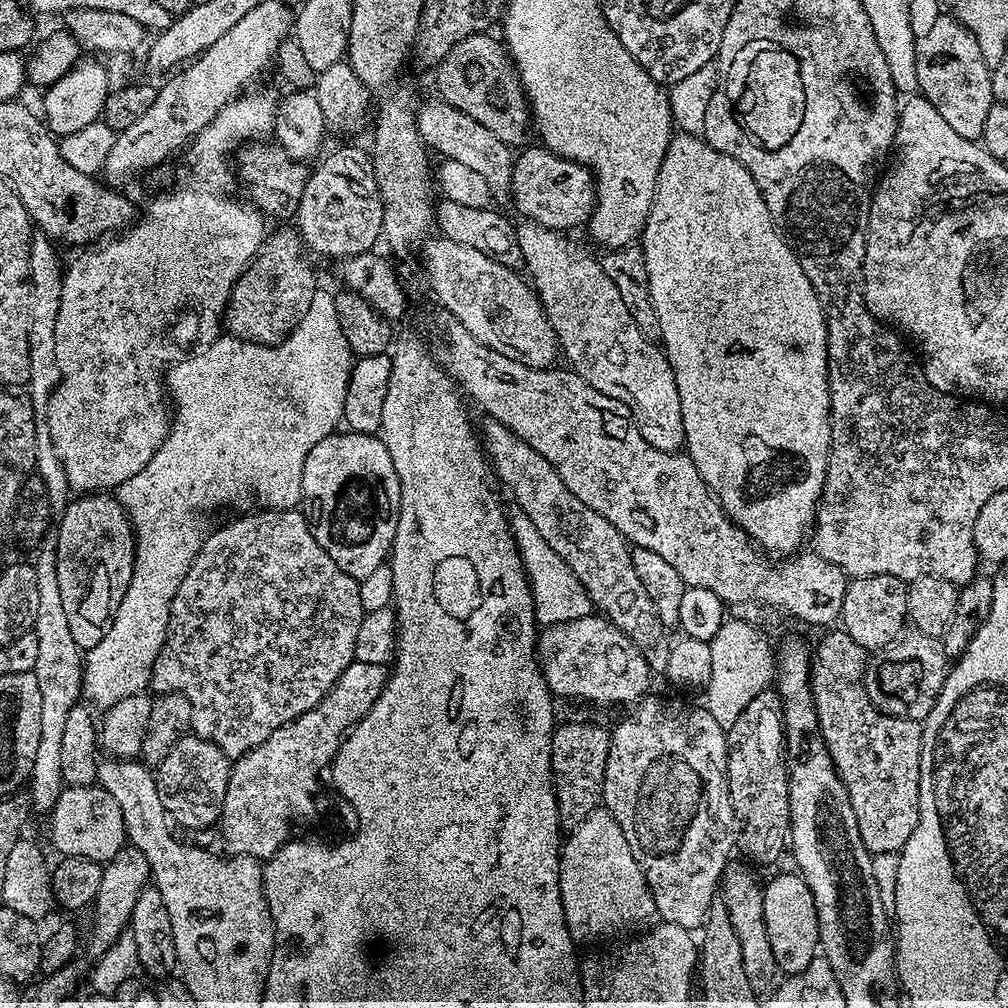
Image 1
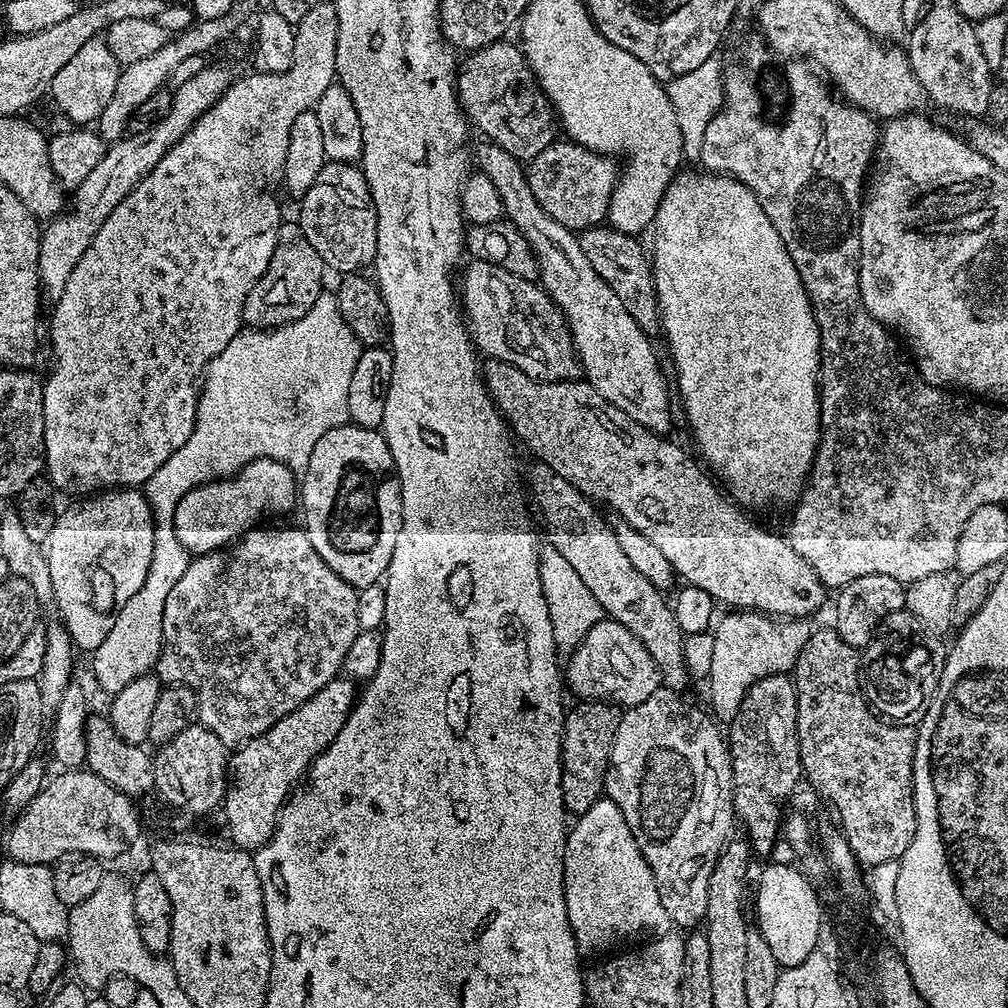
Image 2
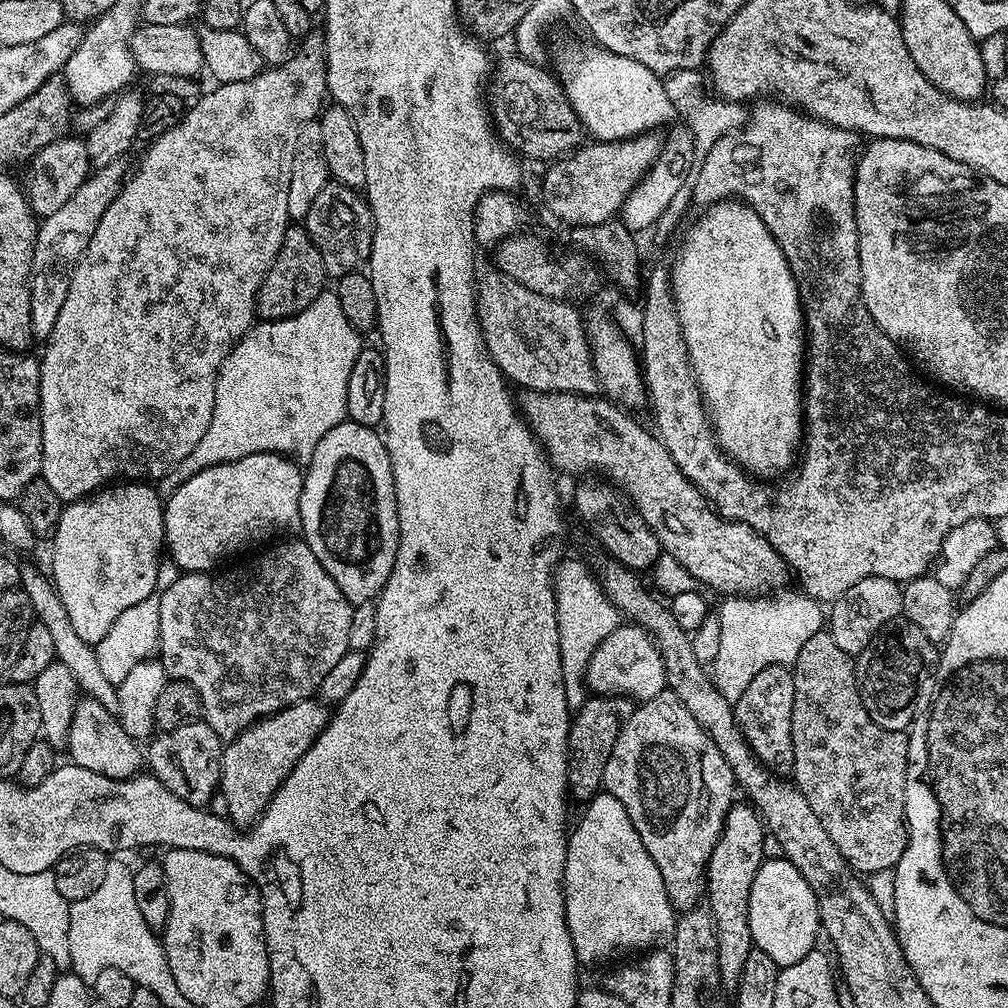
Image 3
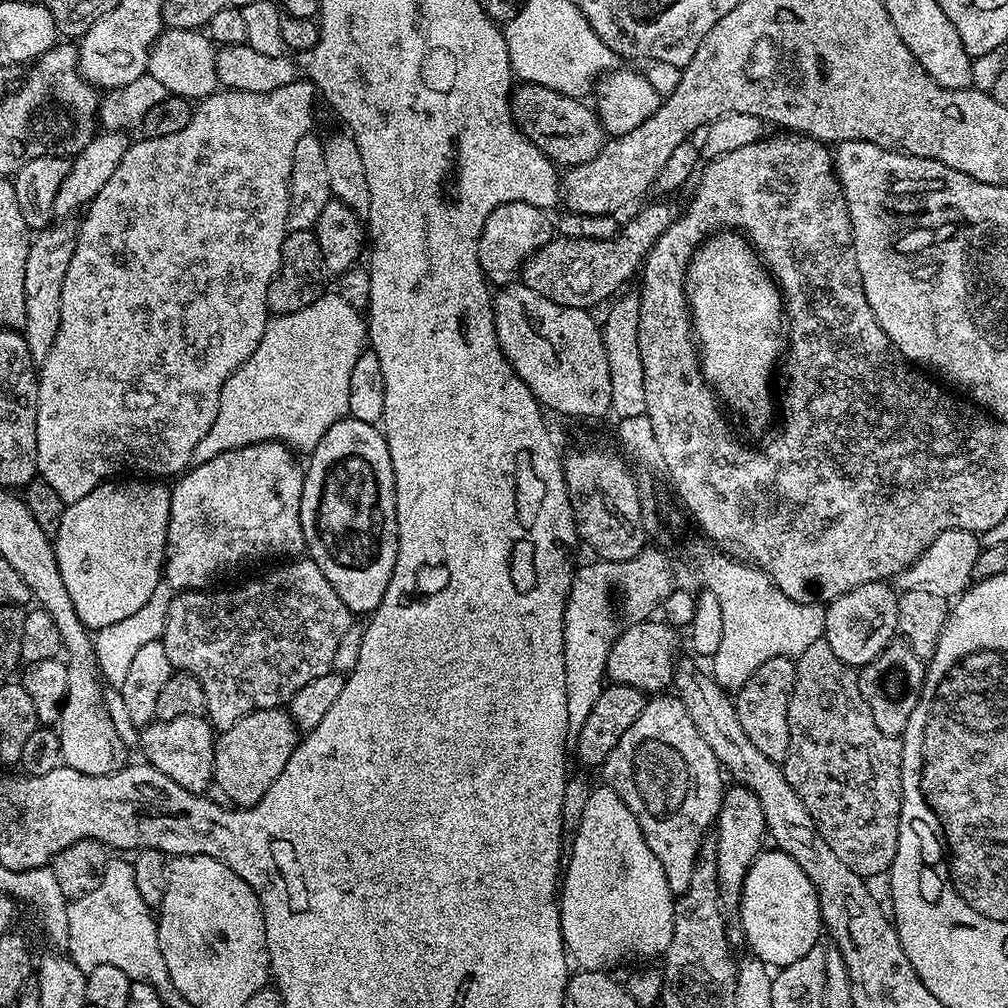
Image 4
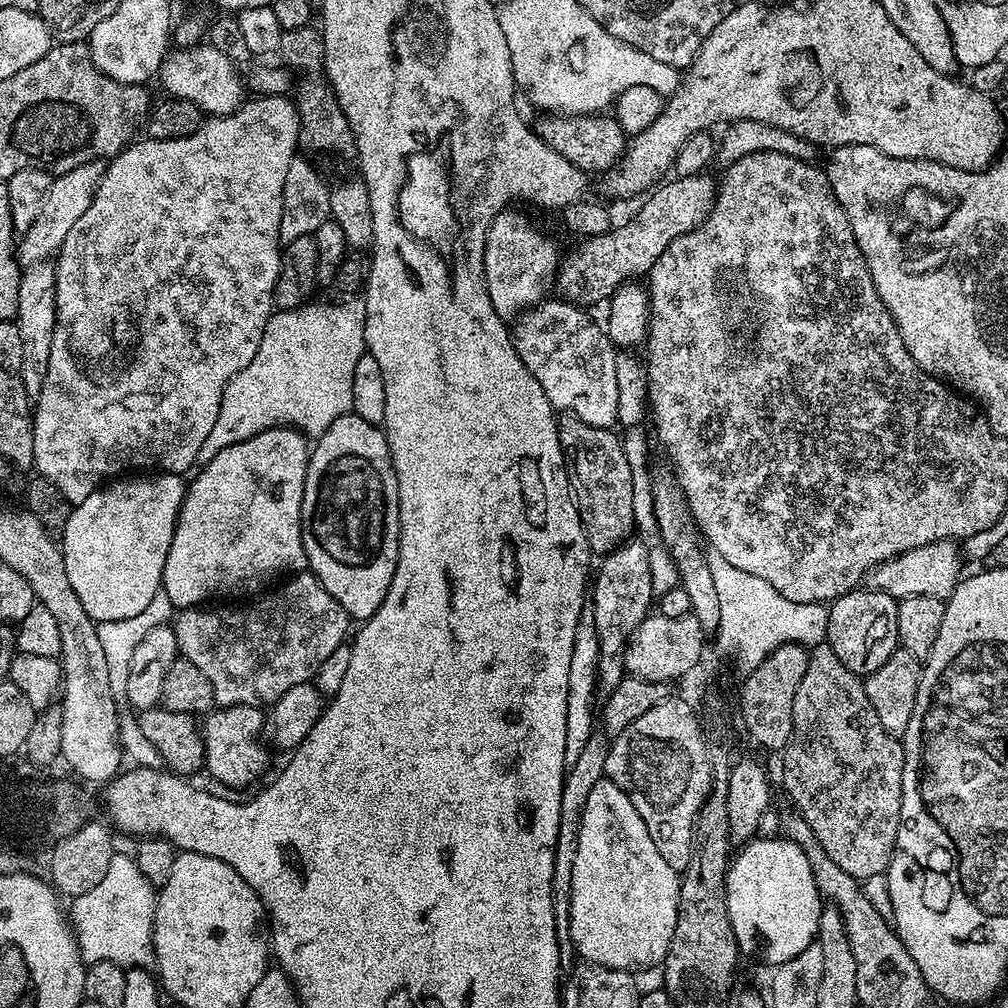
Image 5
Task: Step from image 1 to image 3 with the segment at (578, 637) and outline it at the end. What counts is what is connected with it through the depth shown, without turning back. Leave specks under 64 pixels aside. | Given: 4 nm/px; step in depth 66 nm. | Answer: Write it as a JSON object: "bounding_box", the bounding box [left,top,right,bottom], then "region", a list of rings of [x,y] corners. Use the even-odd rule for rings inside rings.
{"bounding_box":[586,622,666,702],"region":[[[631,622],[621,623],[592,655],[586,683],[598,696],[626,696],[633,702],[649,700],[666,688],[662,654],[646,629]]]}

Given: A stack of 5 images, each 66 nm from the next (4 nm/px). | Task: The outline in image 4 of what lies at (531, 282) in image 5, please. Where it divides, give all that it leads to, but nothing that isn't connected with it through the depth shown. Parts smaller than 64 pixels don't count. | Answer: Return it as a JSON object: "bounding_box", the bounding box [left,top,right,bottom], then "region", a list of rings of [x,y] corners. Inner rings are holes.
{"bounding_box":[478,202,554,285],"region":[[[506,202],[498,205],[490,218],[486,218],[478,242],[478,262],[485,277],[493,285],[513,283],[519,277],[525,262],[553,240],[554,220],[548,216],[551,215],[538,206],[530,206],[526,202]]]}

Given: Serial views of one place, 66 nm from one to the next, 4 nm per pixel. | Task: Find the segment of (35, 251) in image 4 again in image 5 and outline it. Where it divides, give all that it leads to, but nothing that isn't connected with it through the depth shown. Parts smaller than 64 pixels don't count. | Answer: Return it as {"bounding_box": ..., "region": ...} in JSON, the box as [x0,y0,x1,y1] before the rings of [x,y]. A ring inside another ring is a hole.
{"bounding_box":[14,262,56,397],"region":[[[52,262],[30,264],[23,269],[18,286],[18,310],[14,323],[22,334],[22,384],[29,397],[40,395],[46,382],[46,366],[50,366],[50,346],[56,325],[56,266]]]}

